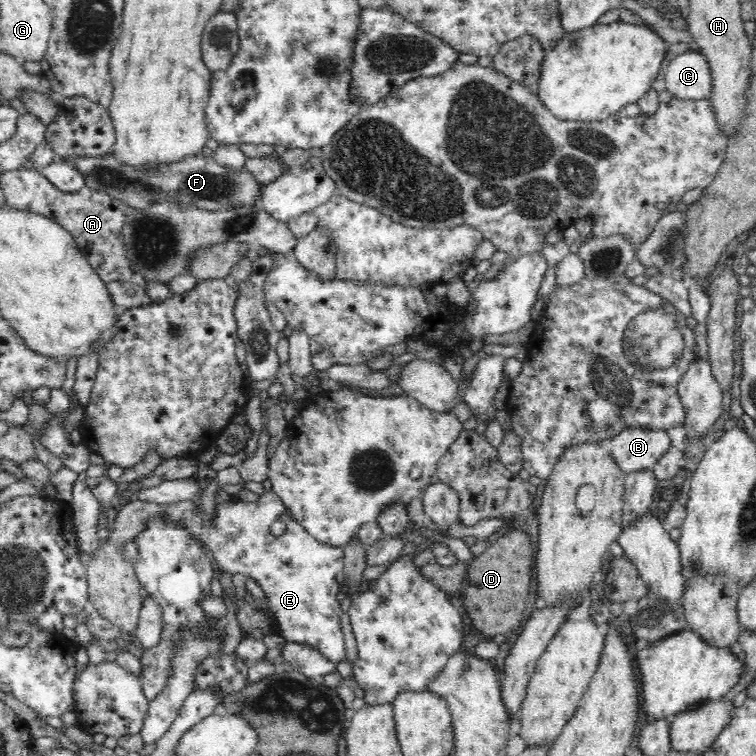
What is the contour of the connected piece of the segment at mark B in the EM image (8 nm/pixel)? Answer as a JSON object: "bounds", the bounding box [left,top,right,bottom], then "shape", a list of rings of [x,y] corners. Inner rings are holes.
{"bounds":[607,427,672,474],"shape":[[[624,427],[607,441],[607,446],[628,474],[636,469],[652,468],[672,447],[672,438],[668,429]]]}

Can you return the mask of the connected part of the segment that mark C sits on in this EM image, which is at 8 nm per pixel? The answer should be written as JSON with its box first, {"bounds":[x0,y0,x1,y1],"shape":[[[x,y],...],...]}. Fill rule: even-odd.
{"bounds":[665,50,714,100],"shape":[[[686,50],[670,62],[665,73],[666,90],[678,100],[709,99],[714,94],[712,67],[702,52]]]}

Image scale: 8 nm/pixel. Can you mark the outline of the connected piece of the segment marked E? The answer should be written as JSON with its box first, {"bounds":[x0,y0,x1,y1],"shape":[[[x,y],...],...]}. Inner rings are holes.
{"bounds":[180,492,347,664],"shape":[[[265,492],[255,502],[242,502],[237,496],[230,496],[229,499],[222,499],[216,503],[212,514],[208,514],[198,499],[192,512],[185,513],[180,523],[183,529],[200,545],[206,546],[219,570],[226,572],[229,576],[242,574],[245,580],[254,580],[260,584],[267,599],[268,613],[277,618],[279,633],[286,642],[306,643],[316,647],[330,661],[338,664],[346,656],[344,647],[344,634],[340,629],[340,615],[342,607],[347,604],[340,604],[338,591],[340,584],[344,584],[344,553],[342,548],[335,548],[320,542],[314,535],[306,531],[302,523],[292,518],[284,501],[276,492]],[[276,520],[282,520],[286,524],[286,531],[282,536],[274,536],[270,526]]]}

